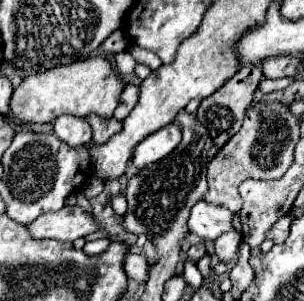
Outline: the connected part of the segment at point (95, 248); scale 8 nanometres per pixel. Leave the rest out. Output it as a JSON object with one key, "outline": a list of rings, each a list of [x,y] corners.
{"outline":[[[98,239],[98,241],[92,241],[92,243],[86,243],[84,245],[84,253],[86,255],[100,255],[104,253],[104,249],[110,245],[110,239]]]}

